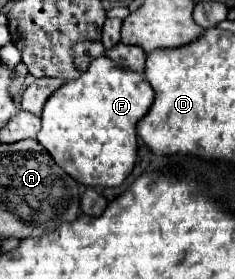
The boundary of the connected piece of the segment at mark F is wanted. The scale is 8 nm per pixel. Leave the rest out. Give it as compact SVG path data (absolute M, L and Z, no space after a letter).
M100 56L90 64L90 68L86 70L86 74L82 74L82 78L66 82L48 98L42 112L42 130L38 132L36 140L48 150L52 160L58 166L62 166L62 170L76 182L84 186L102 186L102 188L120 186L132 172L136 160L138 148L136 124L150 110L152 100L154 92L142 74L122 70L108 56Z

